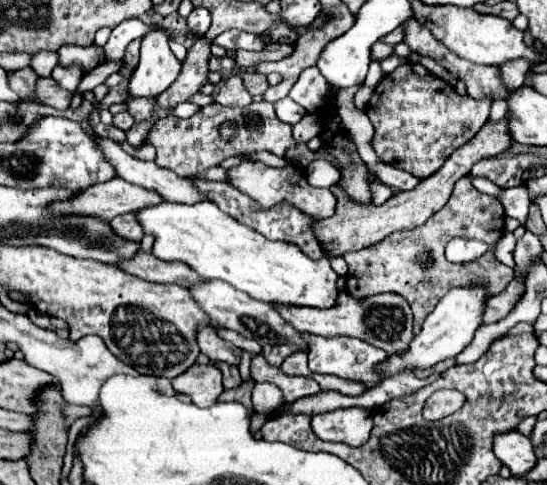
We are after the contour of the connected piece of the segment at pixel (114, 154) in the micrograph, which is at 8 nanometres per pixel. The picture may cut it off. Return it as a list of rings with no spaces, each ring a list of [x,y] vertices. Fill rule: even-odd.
[[[81,122],[81,126],[83,126],[83,130],[85,130],[87,134],[93,134],[97,146],[99,146],[101,152],[105,154],[105,160],[115,168],[115,172],[117,172],[119,178],[123,178],[123,180],[127,180],[127,182],[131,182],[131,184],[139,184],[139,186],[143,186],[143,188],[147,188],[147,190],[157,192],[157,194],[163,194],[163,198],[169,200],[169,202],[195,204],[195,202],[199,202],[199,200],[205,200],[205,196],[201,196],[201,194],[193,188],[193,184],[189,182],[189,178],[179,178],[177,174],[173,174],[171,170],[165,170],[165,168],[157,166],[155,162],[145,162],[145,160],[139,160],[139,158],[133,158],[133,156],[129,156],[117,142],[113,142],[111,138],[97,136],[97,134],[93,132],[93,128],[91,128],[87,122]]]

